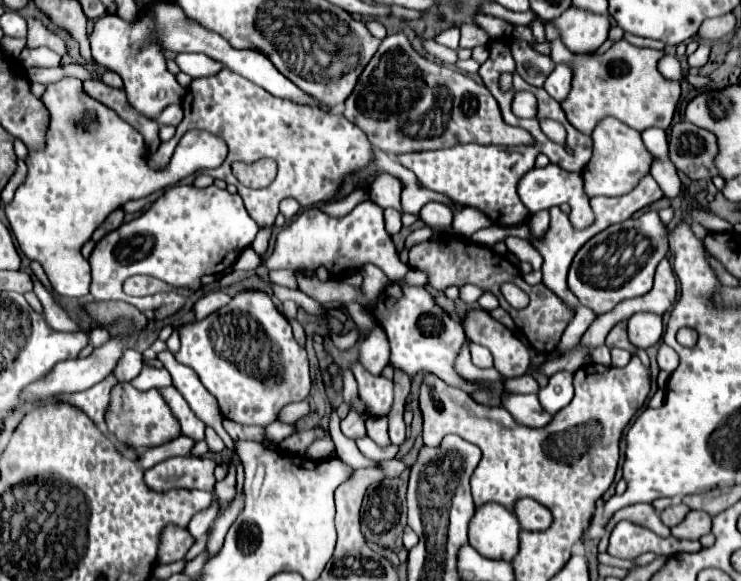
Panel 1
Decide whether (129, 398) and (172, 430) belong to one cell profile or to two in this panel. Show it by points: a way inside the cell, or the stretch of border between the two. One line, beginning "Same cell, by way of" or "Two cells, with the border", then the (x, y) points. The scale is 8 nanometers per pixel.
Same cell, by way of (167, 414)

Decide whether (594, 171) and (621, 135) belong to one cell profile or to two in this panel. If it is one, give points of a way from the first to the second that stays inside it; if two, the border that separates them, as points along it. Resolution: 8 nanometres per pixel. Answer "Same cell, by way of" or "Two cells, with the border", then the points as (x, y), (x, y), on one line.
Same cell, by way of (612, 156)

